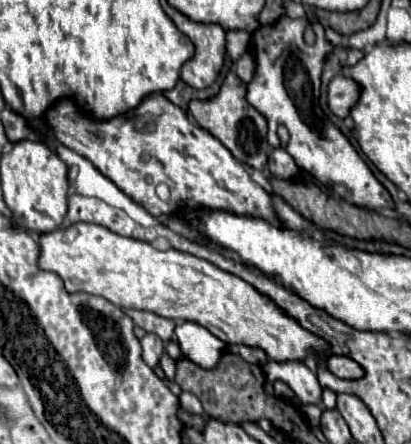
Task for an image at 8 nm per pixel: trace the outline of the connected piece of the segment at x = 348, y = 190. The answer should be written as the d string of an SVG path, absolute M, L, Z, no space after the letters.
M289 16L279 18L273 24L261 26L251 34L249 52L257 58L257 70L253 80L249 82L247 100L267 118L269 122L269 144L279 148L277 126L283 124L289 130L289 144L285 150L295 160L295 164L311 172L321 184L331 188L349 204L359 208L371 210L393 210L395 202L391 200L385 186L373 176L369 166L357 154L353 144L347 136L325 116L323 124L323 110L319 106L321 94L321 74L327 56L335 50L331 42L325 38L325 28L321 24L313 24L313 32L317 42L313 46L305 44L303 32L307 28L307 20L299 18L293 20Z

